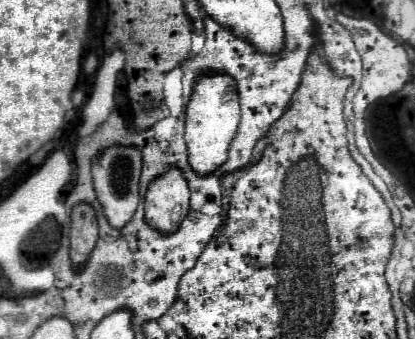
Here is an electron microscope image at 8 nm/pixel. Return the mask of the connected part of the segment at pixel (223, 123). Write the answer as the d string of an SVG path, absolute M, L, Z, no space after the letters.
M201 73L195 79L193 93L185 109L185 141L189 149L189 163L195 169L195 173L207 175L227 159L227 149L231 139L235 137L239 115L239 93L237 81L233 81L233 77L229 77L227 73Z

